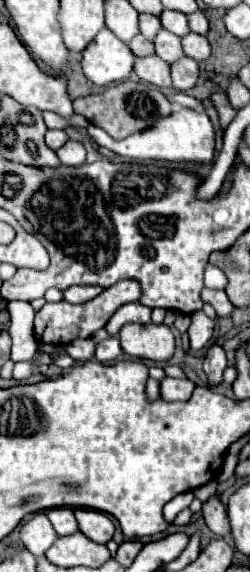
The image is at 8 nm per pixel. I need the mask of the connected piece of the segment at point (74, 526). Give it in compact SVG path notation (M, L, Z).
M58 507L58 509L50 509L48 519L52 521L54 529L58 535L72 535L78 531L78 523L74 517L74 511L70 507Z

